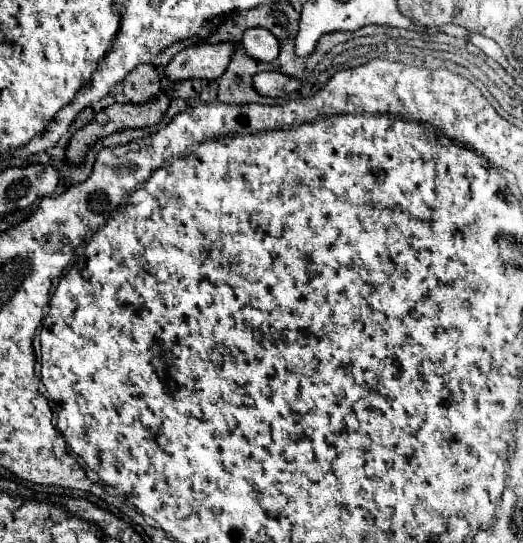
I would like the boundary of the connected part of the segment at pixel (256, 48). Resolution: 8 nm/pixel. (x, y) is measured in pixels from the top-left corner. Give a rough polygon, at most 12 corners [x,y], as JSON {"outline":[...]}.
{"outline":[[263,27],[245,31],[243,49],[255,61],[273,61],[279,41]]}

